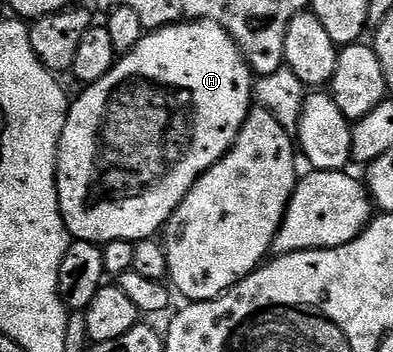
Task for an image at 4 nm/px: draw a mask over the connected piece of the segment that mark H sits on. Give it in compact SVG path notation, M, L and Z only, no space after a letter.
M179 22L176 26L164 26L143 33L140 44L115 61L114 66L100 80L89 83L78 99L68 106L62 139L58 145L58 199L62 209L62 219L71 239L80 242L105 244L116 240L136 243L146 238L154 238L165 227L174 210L188 196L196 180L208 172L234 146L236 136L252 109L252 71L242 49L232 40L232 36L215 22Z

